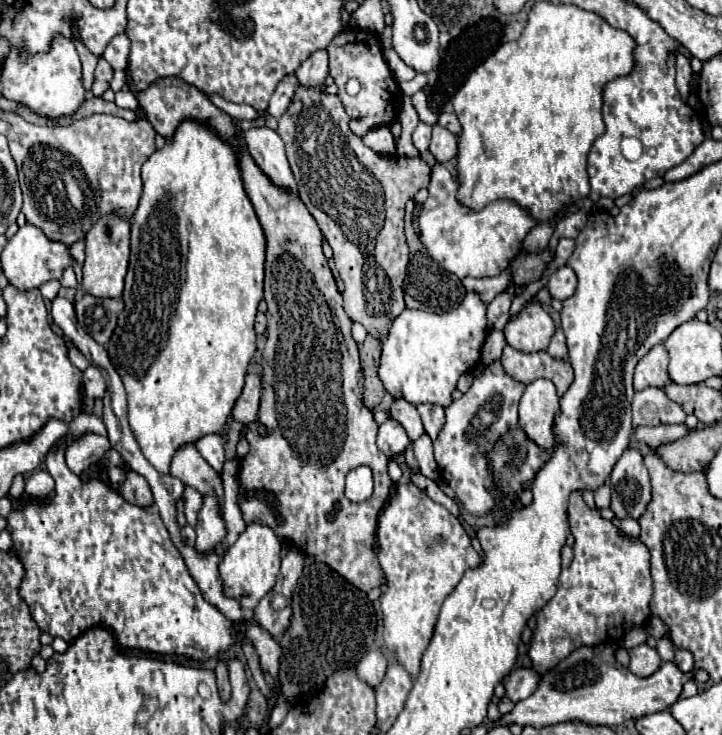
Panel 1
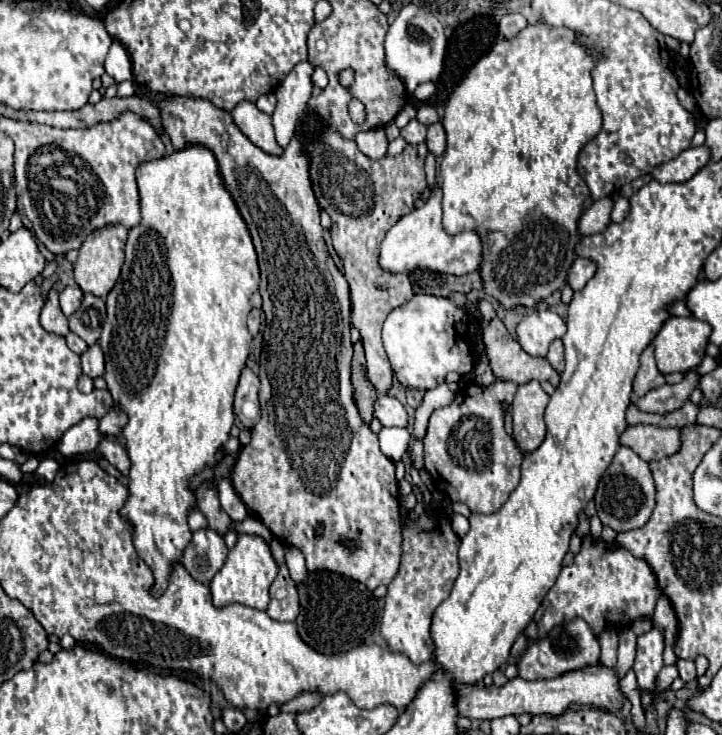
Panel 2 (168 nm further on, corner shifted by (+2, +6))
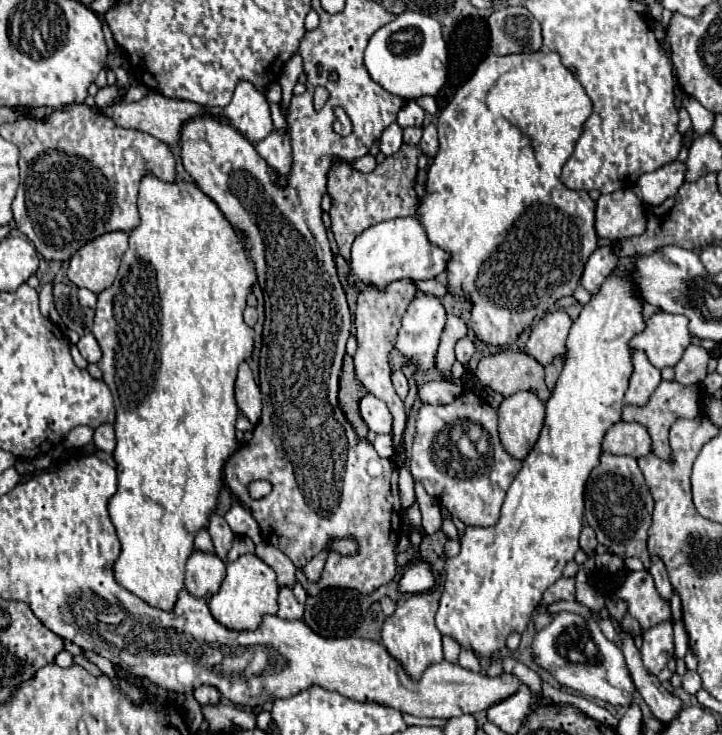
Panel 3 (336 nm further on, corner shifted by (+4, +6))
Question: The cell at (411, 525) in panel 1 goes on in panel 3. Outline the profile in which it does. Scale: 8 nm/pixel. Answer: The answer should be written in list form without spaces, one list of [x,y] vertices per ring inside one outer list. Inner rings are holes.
[[[443,583],[437,585],[433,591],[427,593],[415,593],[407,595],[403,601],[397,603],[397,609],[391,617],[385,619],[381,629],[381,645],[395,657],[411,677],[419,677],[427,665],[439,663],[443,659],[443,647],[441,647],[441,633],[435,627],[435,609],[439,607],[439,597],[443,591]]]

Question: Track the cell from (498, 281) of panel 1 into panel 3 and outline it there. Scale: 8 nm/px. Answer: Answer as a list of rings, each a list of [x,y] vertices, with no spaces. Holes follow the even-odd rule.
[[[501,351],[497,355],[483,357],[475,369],[475,379],[503,397],[517,391],[531,391],[541,401],[549,399],[549,391],[543,381],[543,365],[523,351]]]

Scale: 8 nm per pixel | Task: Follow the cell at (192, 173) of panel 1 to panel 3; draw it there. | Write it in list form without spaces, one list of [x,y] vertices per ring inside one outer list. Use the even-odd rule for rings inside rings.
[[[153,175],[143,177],[141,189],[139,189],[139,213],[141,213],[141,223],[137,229],[129,233],[129,249],[125,251],[119,273],[111,285],[111,291],[105,289],[99,293],[97,301],[97,311],[95,311],[95,323],[91,333],[101,345],[103,357],[97,361],[97,367],[103,373],[103,381],[109,385],[113,399],[115,399],[115,409],[117,409],[117,419],[115,419],[115,435],[117,435],[117,445],[113,451],[113,459],[117,463],[117,493],[109,499],[109,517],[117,529],[117,537],[121,543],[121,553],[117,561],[113,563],[113,573],[115,581],[123,585],[127,591],[143,599],[151,607],[159,607],[163,611],[171,611],[179,591],[183,589],[183,577],[185,577],[185,563],[187,557],[195,551],[195,535],[201,529],[207,529],[207,521],[211,513],[217,507],[217,497],[221,491],[221,481],[223,481],[223,467],[231,453],[237,451],[237,439],[235,439],[235,421],[239,415],[235,395],[233,395],[233,385],[237,377],[237,367],[241,361],[251,357],[253,353],[253,329],[243,321],[243,309],[245,309],[245,299],[253,291],[253,285],[257,281],[255,265],[251,259],[247,259],[245,247],[239,241],[239,235],[231,227],[231,223],[225,219],[225,215],[219,211],[215,201],[211,201],[195,183],[187,181],[175,181],[175,183],[165,183]]]

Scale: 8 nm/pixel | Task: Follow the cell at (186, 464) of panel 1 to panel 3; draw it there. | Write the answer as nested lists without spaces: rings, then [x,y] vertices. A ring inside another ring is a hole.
[[[211,515],[211,521],[209,521],[209,535],[213,539],[213,545],[215,545],[215,553],[217,557],[223,557],[223,561],[227,561],[227,553],[231,549],[231,543],[233,543],[233,531],[231,527],[227,525],[227,521],[221,517],[221,515]]]

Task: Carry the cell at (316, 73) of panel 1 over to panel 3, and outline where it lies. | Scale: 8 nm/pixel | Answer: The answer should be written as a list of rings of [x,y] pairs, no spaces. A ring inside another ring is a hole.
[[[273,131],[269,137],[255,143],[255,149],[267,161],[267,165],[277,173],[277,185],[279,187],[287,185],[289,171],[291,171],[289,135],[281,135],[279,131]]]

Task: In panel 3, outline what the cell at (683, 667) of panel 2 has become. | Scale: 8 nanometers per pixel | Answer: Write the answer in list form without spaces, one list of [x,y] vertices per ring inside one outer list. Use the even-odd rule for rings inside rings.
[[[687,671],[683,675],[683,689],[689,693],[689,695],[695,695],[699,689],[701,689],[701,677],[697,671]]]

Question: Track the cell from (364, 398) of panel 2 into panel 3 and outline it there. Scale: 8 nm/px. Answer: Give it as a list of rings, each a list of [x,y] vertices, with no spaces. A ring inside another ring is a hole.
[[[345,355],[343,373],[339,377],[339,407],[343,409],[347,421],[351,421],[351,427],[355,429],[359,439],[365,441],[369,429],[359,415],[359,399],[367,391],[361,391],[361,389],[363,389],[363,385],[359,385],[359,379],[355,377],[355,369],[353,369],[353,357]]]

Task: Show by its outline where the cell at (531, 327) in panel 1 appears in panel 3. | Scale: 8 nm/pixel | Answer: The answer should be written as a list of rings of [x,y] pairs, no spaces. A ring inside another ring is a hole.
[[[553,311],[533,325],[527,341],[527,355],[541,365],[551,365],[555,357],[567,357],[567,335],[571,329],[571,317],[565,311]]]

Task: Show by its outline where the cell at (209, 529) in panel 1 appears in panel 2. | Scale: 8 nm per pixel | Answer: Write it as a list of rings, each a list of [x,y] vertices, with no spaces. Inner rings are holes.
[[[205,527],[193,531],[193,539],[185,547],[181,563],[191,573],[193,579],[209,583],[225,563],[225,557],[227,557],[227,545],[223,543],[223,537],[211,527]]]

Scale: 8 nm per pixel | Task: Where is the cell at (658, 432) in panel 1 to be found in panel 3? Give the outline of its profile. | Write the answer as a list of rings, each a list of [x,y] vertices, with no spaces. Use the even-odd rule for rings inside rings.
[[[661,381],[661,385],[655,389],[647,405],[635,407],[625,405],[623,407],[623,421],[635,421],[641,423],[651,437],[653,453],[665,461],[671,461],[671,447],[669,447],[669,429],[677,419],[695,419],[703,413],[703,389],[699,385],[679,385],[677,381]]]

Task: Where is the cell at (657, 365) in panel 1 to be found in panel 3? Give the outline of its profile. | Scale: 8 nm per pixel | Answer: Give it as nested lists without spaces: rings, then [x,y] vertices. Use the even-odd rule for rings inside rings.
[[[633,351],[631,353],[631,363],[633,363],[633,373],[629,379],[629,389],[625,393],[623,403],[625,405],[645,405],[651,397],[651,393],[657,389],[661,383],[661,373],[651,365],[647,355],[643,351]]]

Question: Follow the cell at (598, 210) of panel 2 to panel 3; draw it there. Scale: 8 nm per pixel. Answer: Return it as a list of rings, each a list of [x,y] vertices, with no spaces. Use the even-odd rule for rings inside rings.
[[[619,189],[609,195],[601,195],[597,201],[595,229],[603,239],[635,237],[647,227],[645,207],[633,189]]]

